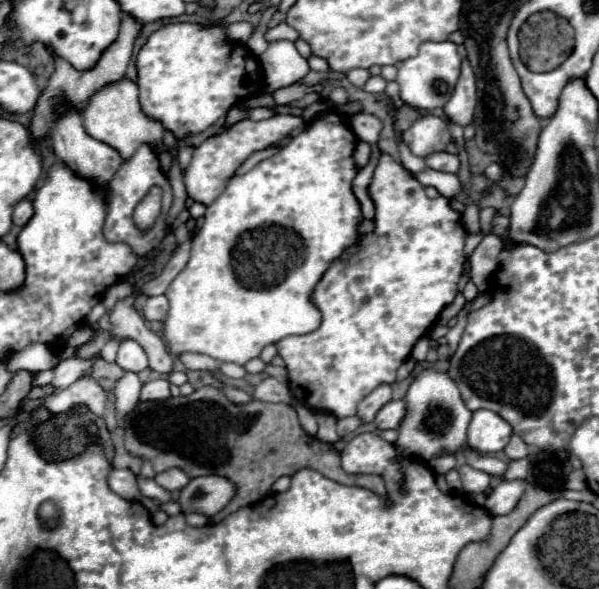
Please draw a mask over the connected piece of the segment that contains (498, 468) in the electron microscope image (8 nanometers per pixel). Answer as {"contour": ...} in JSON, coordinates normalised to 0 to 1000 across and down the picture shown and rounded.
{"contour":[[[781,762],[781,766],[775,769],[775,776],[778,776],[778,786],[781,786],[785,793],[801,796],[801,800],[808,800],[808,803],[815,803],[815,806],[831,806],[831,810],[838,810],[841,800],[845,800],[845,786],[841,786],[841,783],[835,783],[835,779],[828,779],[828,776],[818,776],[818,772],[795,769],[791,762]]]}

